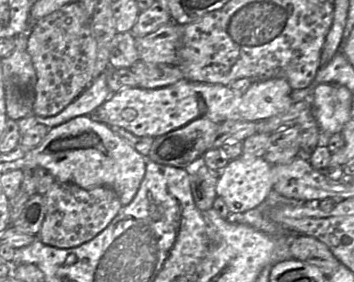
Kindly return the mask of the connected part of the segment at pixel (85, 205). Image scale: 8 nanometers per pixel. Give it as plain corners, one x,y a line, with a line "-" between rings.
55,180
43,196
46,215
36,237
46,245
61,249
78,247
92,240
107,227
122,207
117,193
107,186
83,189
72,183

